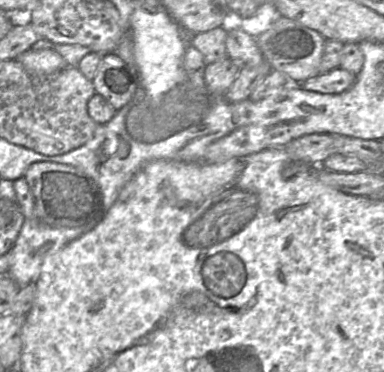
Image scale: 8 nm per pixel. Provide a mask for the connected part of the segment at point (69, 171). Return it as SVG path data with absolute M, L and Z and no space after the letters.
M38 161L32 163L26 170L24 177L26 181L28 182L28 185L31 189L31 192L33 194L34 200L35 200L35 215L41 222L48 224L50 226L67 226L67 227L88 227L88 229L93 228L94 226L97 226L106 216L109 209L105 211L104 204L103 204L103 195L95 183L95 181L90 178L88 175L86 175L82 170L80 170L77 167L56 163L56 162L48 162L48 161Z

